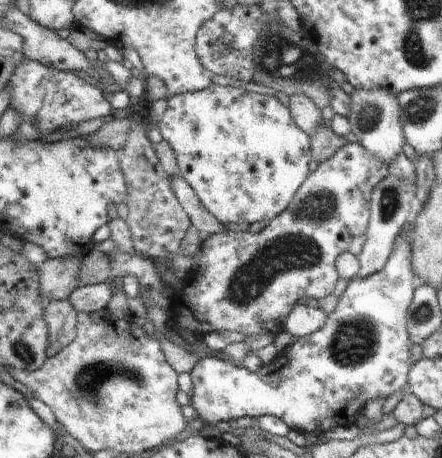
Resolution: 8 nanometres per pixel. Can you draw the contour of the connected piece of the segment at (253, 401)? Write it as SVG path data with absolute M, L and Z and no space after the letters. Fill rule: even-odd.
M418 201L411 205L407 221L401 227L385 267L369 277L349 281L347 289L339 298L337 308L327 314L327 325L323 325L309 337L292 340L285 349L279 351L275 361L265 363L259 371L251 373L243 366L235 367L223 359L203 354L189 374L192 380L190 405L197 413L196 419L211 426L219 421L229 422L245 416L258 418L273 415L279 417L290 430L320 436L330 429L356 424L367 401L387 400L393 393L408 388L408 374L413 361L409 351L412 343L406 331L406 314L413 301L416 286L415 273L411 269L409 233L420 209Z

